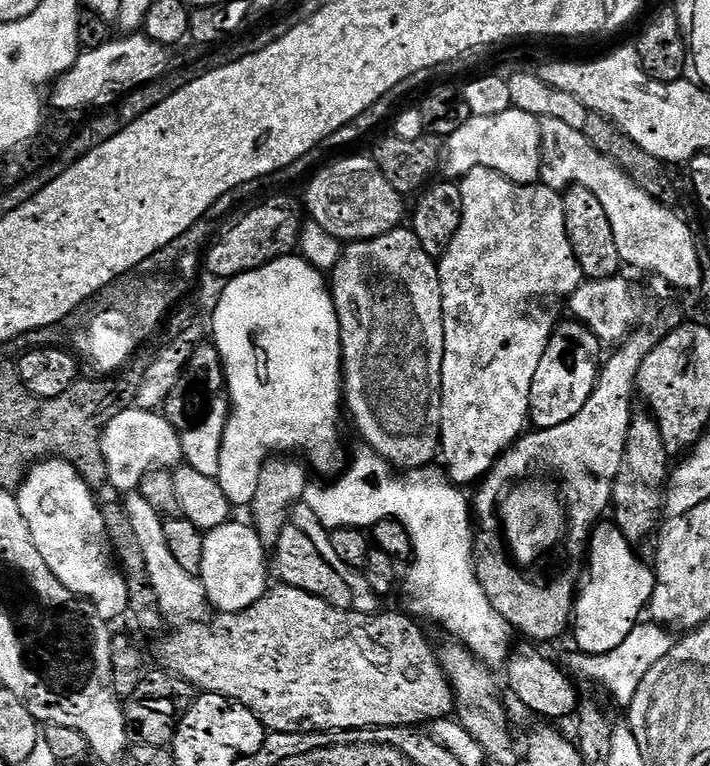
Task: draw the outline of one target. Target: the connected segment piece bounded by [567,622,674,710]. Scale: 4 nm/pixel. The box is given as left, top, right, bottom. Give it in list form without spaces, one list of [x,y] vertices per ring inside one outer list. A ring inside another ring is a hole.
[[[641,622],[636,625],[634,630],[630,630],[630,638],[626,638],[626,642],[622,642],[622,646],[610,650],[610,654],[601,656],[575,654],[576,656],[569,658],[567,667],[577,677],[580,675],[585,676],[588,680],[597,680],[606,691],[612,692],[612,700],[620,707],[620,710],[627,710],[634,694],[638,692],[638,686],[642,686],[642,678],[646,678],[646,674],[650,674],[650,666],[662,662],[662,658],[666,658],[666,654],[670,654],[673,643],[673,633],[667,627],[655,622]]]

